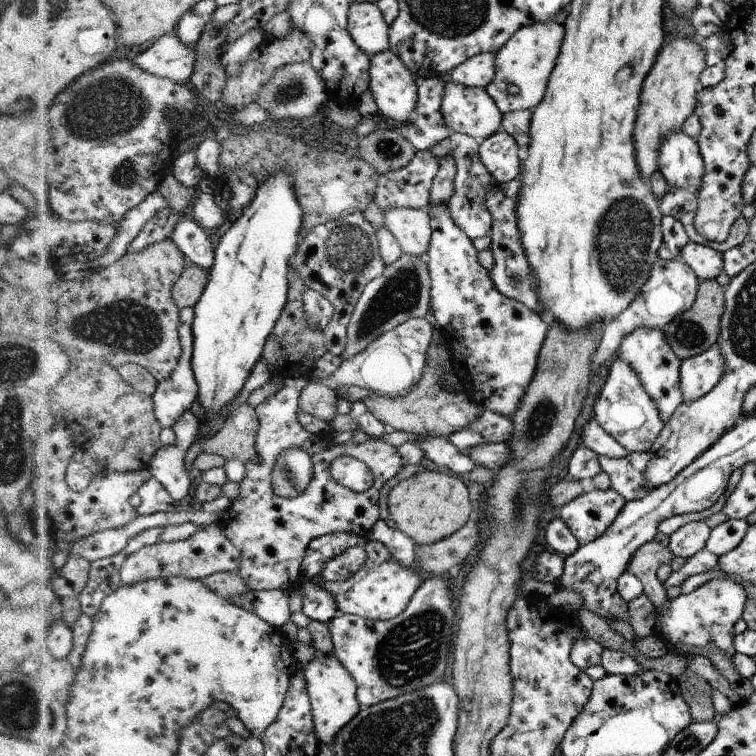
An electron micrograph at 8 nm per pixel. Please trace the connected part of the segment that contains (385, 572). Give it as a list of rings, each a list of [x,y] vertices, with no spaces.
[[[368,541],[365,546],[366,564],[348,578],[346,582],[322,581],[325,587],[337,600],[337,608],[341,614],[358,615],[365,619],[387,621],[404,612],[412,596],[424,584],[425,575],[417,567],[406,568],[398,562],[398,558],[390,556],[382,542]]]

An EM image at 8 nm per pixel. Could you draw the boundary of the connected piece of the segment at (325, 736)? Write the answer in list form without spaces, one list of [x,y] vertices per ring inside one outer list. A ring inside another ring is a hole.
[[[332,653],[326,656],[316,654],[316,658],[301,668],[301,671],[308,683],[309,701],[312,703],[317,737],[324,744],[331,746],[337,734],[361,712],[362,706],[356,698],[356,682],[341,660]]]

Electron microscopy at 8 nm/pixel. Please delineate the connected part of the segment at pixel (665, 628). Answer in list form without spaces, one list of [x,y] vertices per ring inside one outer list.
[[[732,577],[712,578],[704,582],[700,588],[695,588],[692,594],[682,595],[673,593],[668,597],[666,608],[655,612],[654,633],[659,639],[666,636],[669,641],[673,640],[698,640],[698,646],[704,642],[714,642],[718,650],[726,652],[730,659],[736,651],[732,646],[734,636],[734,624],[740,620],[744,602],[748,602],[749,594],[746,586],[735,581]]]

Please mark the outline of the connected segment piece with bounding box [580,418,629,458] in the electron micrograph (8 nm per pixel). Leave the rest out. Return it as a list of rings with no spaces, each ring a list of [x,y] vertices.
[[[594,418],[586,422],[586,424],[584,423],[580,430],[582,444],[599,456],[624,458],[629,453],[629,450],[626,450],[613,435],[608,434]]]

